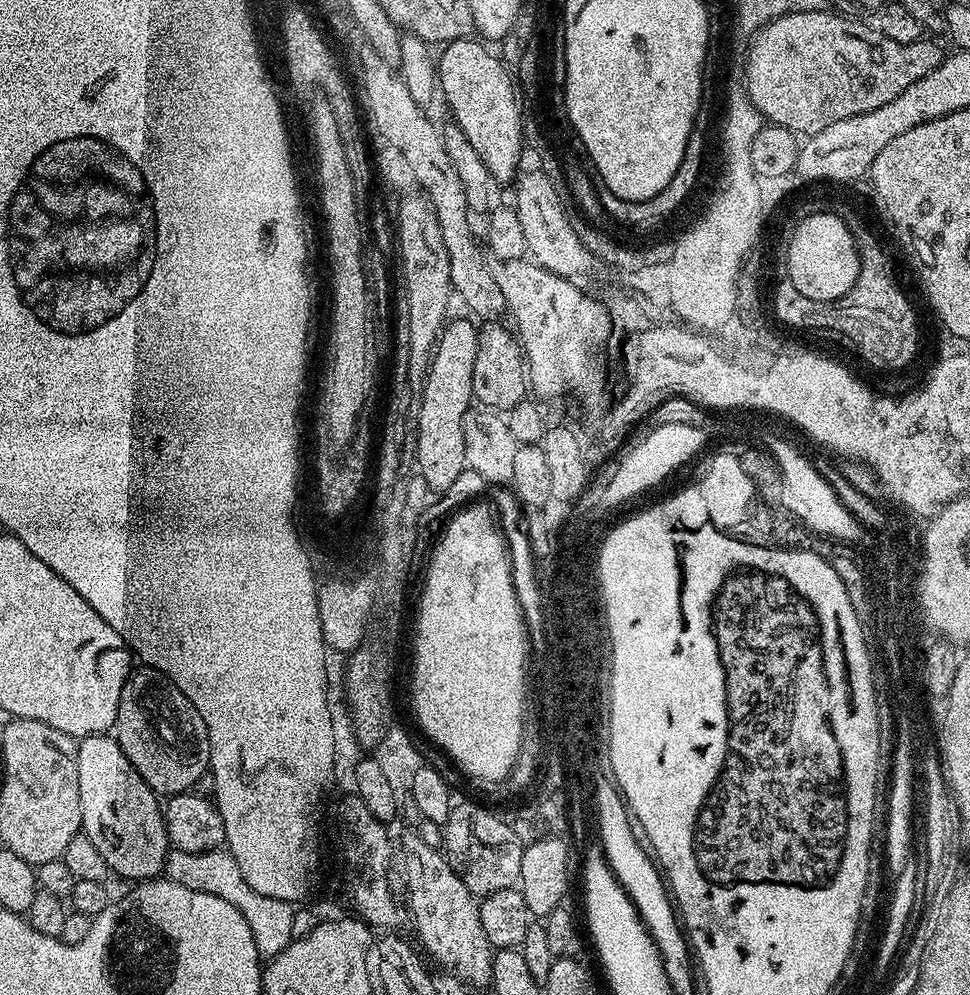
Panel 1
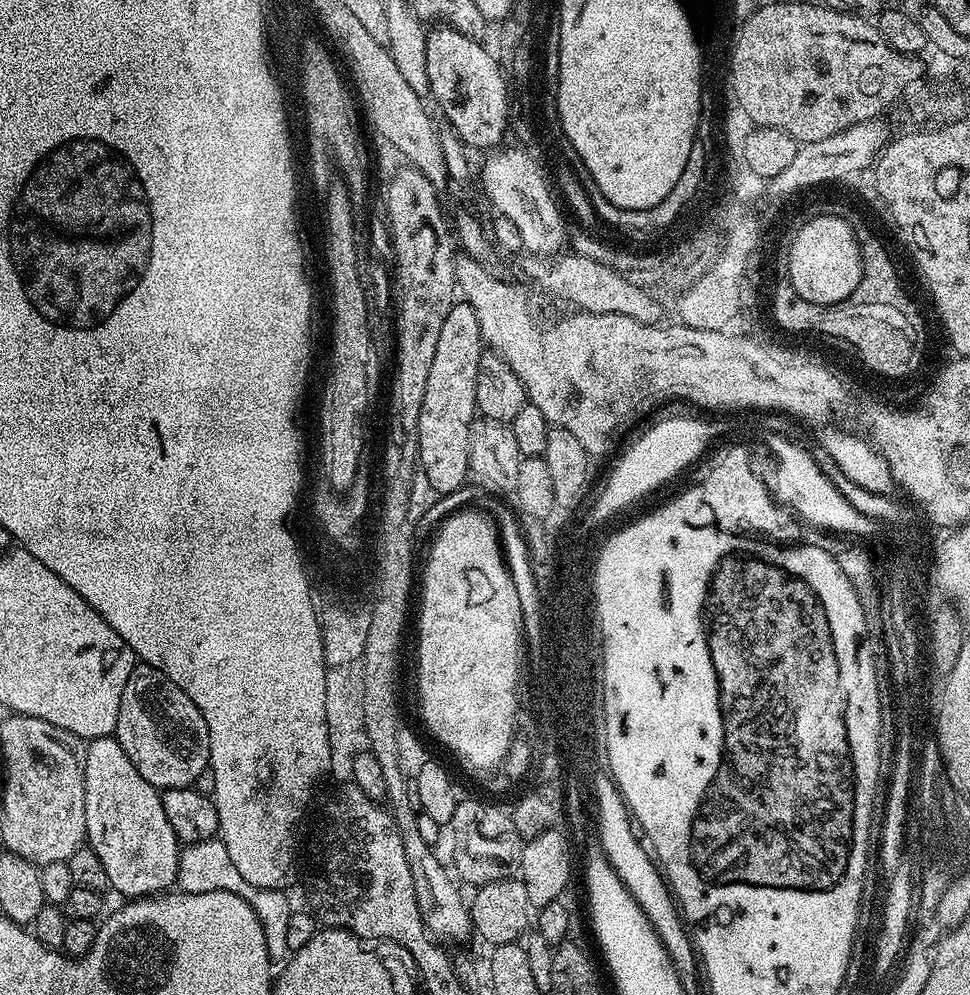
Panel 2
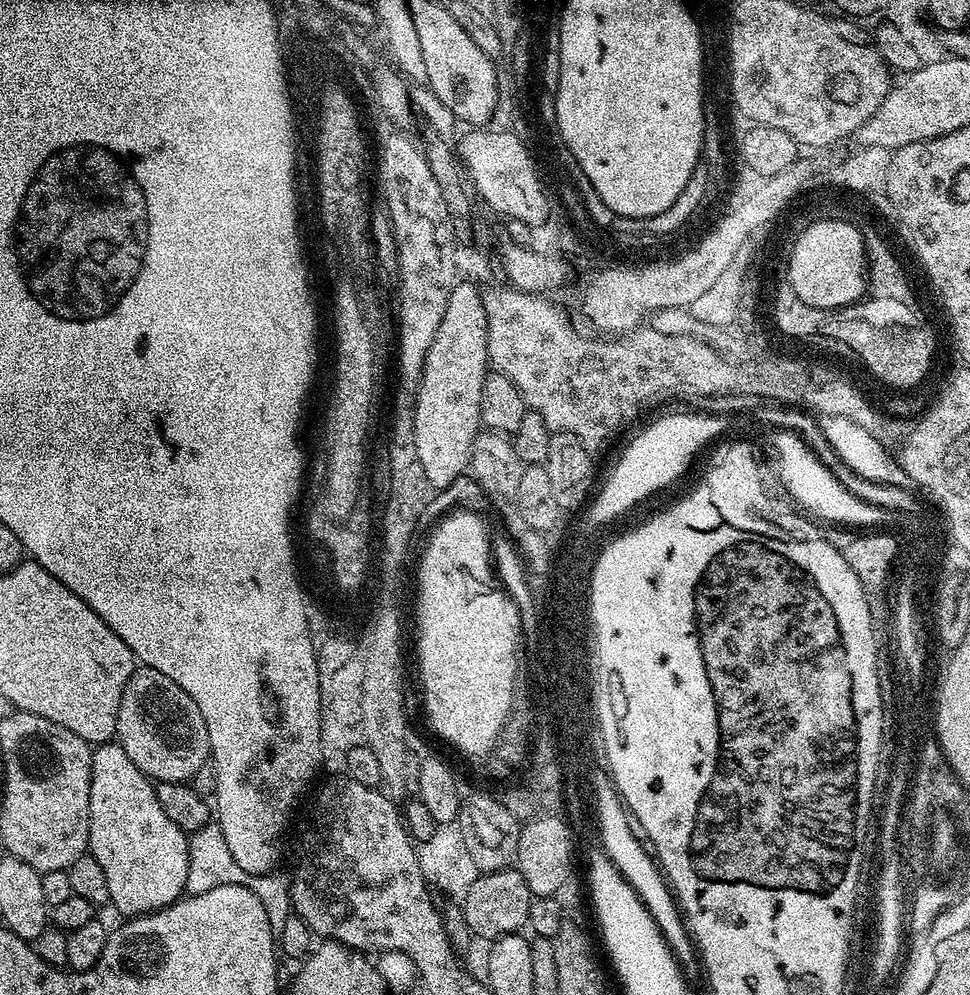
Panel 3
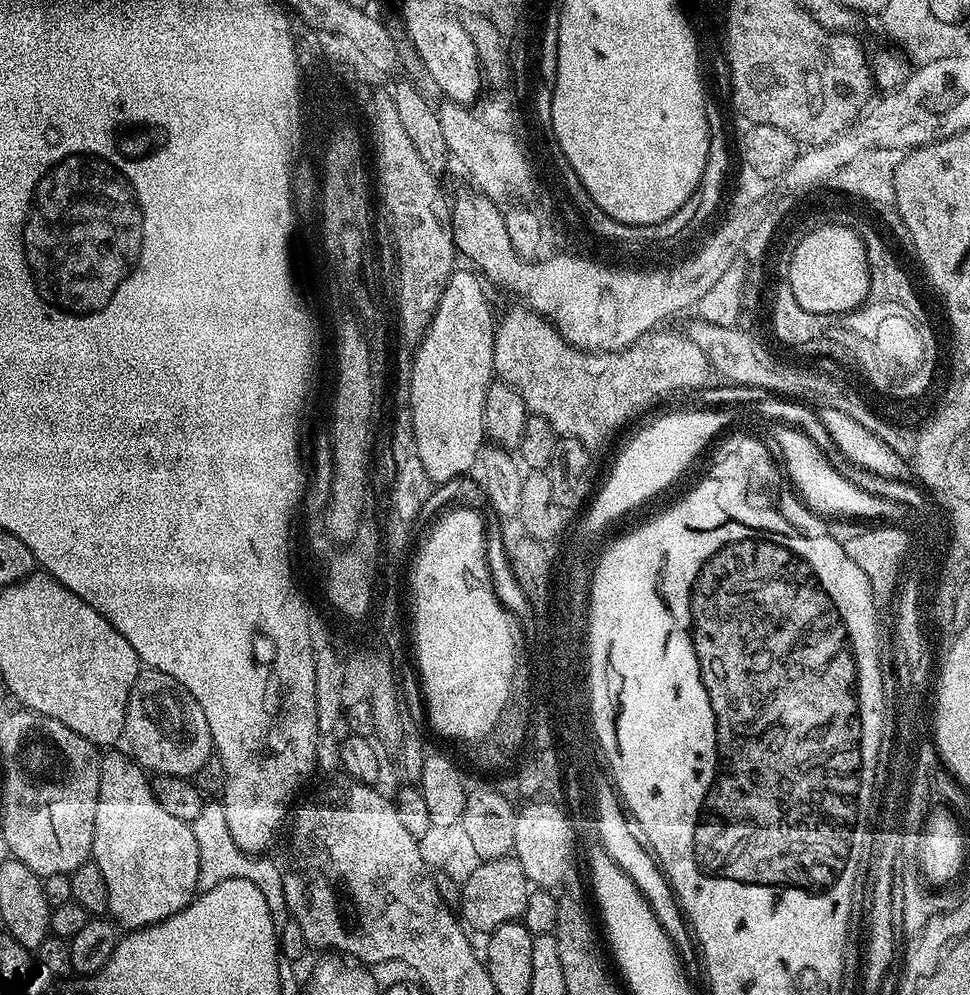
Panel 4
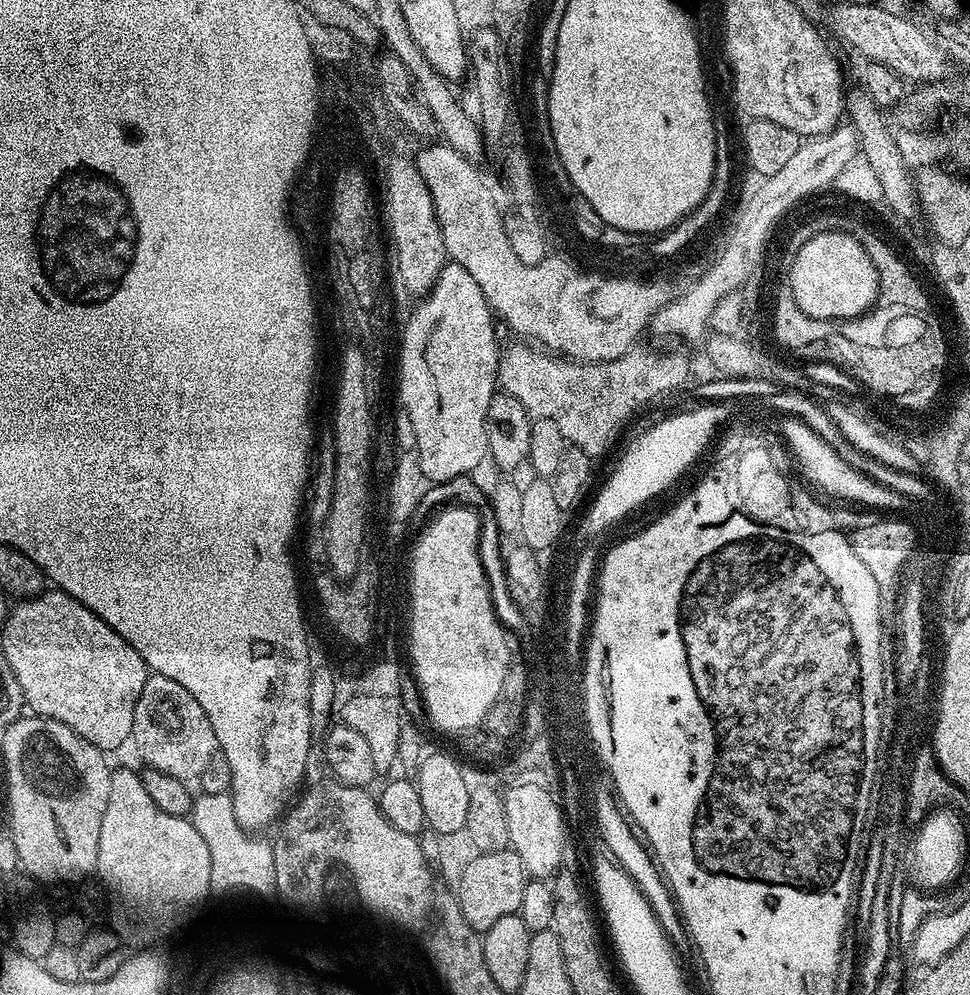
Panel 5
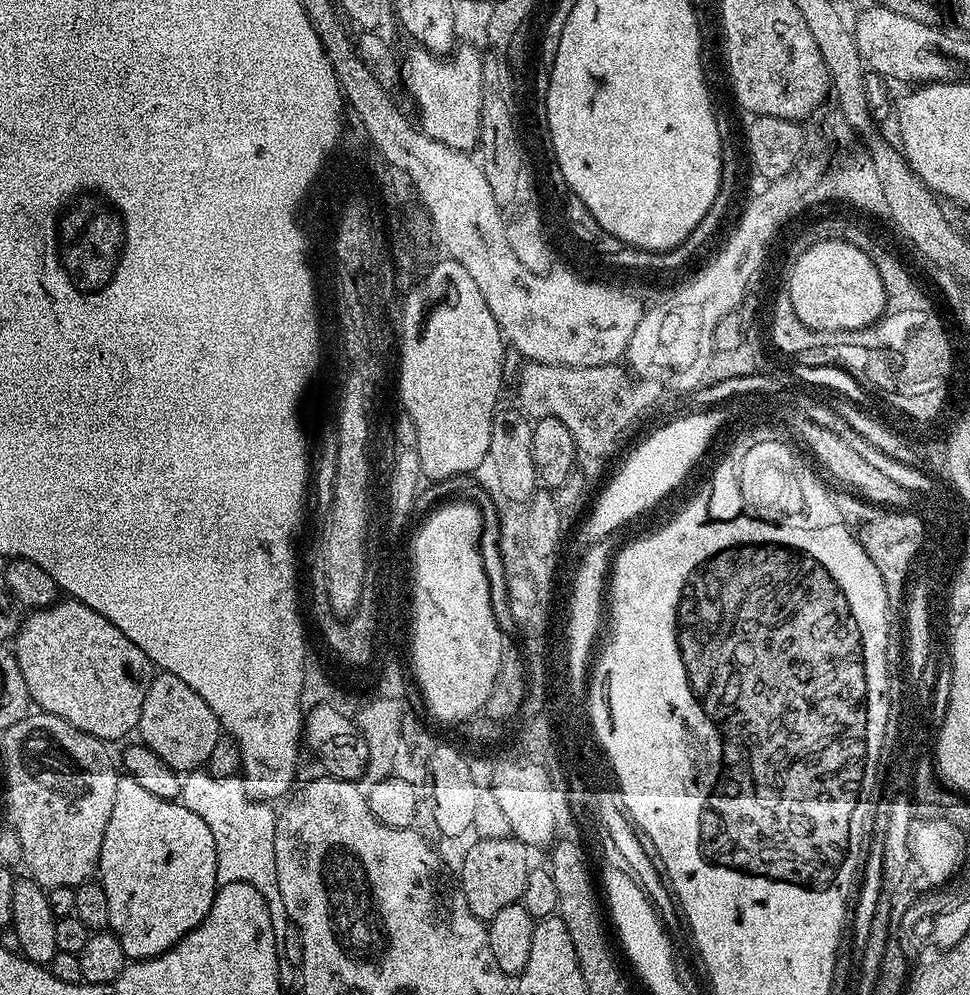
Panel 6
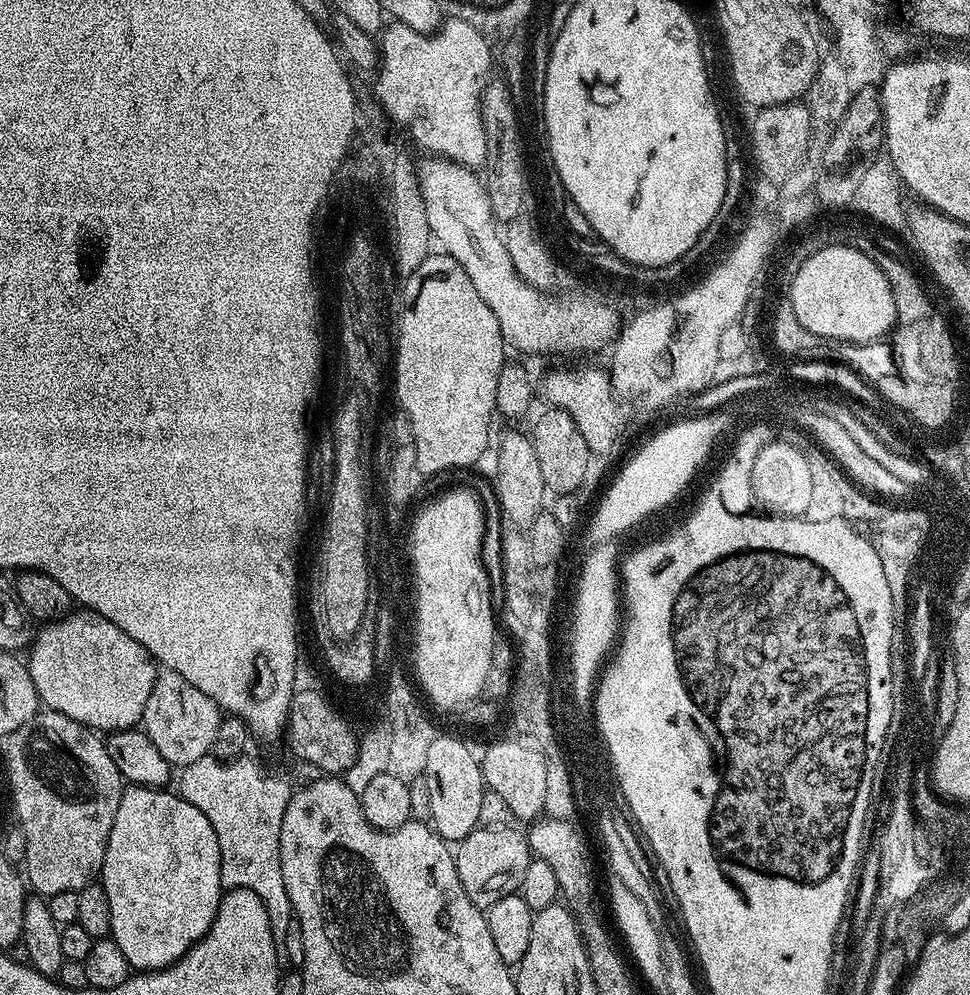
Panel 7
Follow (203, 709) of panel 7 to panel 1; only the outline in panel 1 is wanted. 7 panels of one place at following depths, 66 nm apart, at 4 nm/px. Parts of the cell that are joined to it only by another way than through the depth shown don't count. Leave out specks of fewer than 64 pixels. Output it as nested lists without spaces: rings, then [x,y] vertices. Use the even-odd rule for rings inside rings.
[[[137,667],[122,686],[114,735],[122,754],[130,758],[130,766],[161,797],[191,790],[198,778],[209,771],[210,742],[202,714],[194,710],[190,698],[176,684],[153,668]]]

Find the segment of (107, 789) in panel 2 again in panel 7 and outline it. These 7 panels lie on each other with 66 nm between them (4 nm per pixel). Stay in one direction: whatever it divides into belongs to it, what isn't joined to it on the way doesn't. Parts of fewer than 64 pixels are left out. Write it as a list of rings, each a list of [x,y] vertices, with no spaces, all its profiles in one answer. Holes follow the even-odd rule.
[[[125,787],[118,814],[114,814],[104,865],[98,873],[106,898],[110,898],[110,939],[126,954],[129,969],[137,973],[158,972],[181,960],[210,930],[222,895],[218,834],[214,834],[210,818],[198,806],[190,806],[183,796],[168,791]]]

